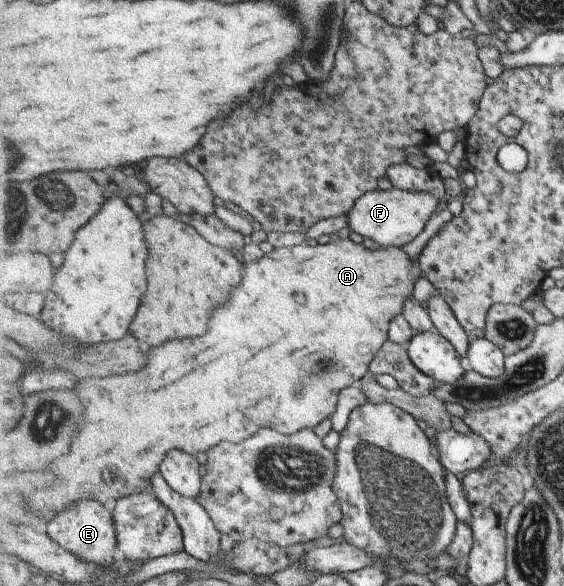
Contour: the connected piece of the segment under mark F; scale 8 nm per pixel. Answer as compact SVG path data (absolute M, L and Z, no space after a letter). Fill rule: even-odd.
M398 187L389 190L377 190L365 193L357 199L355 207L349 213L348 235L367 237L378 243L380 247L402 247L411 243L427 225L431 215L437 212L444 204L439 197L421 191L409 191Z

